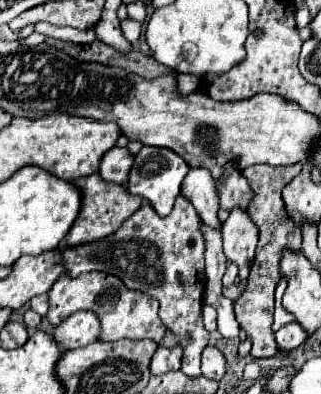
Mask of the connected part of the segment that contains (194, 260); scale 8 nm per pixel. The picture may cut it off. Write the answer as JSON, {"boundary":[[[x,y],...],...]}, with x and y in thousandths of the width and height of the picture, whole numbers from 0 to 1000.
{"boundary":[[[555,497],[523,548],[492,548],[474,518],[442,518],[380,579],[324,609],[255,619],[193,635],[193,655],[218,701],[318,685],[368,701],[405,736],[442,736],[498,766],[498,812],[548,853],[573,883],[567,944],[579,954],[623,954],[623,898],[648,873],[654,843],[629,817],[629,756],[636,756],[636,640],[642,609],[629,594],[629,558],[598,528],[592,508]]]}

